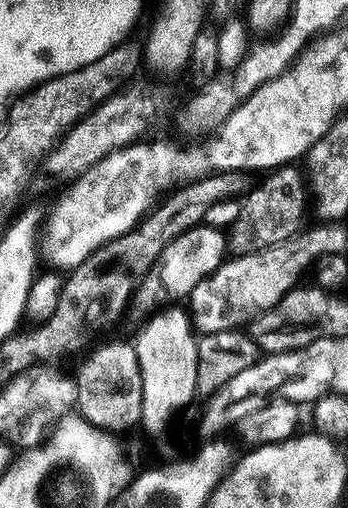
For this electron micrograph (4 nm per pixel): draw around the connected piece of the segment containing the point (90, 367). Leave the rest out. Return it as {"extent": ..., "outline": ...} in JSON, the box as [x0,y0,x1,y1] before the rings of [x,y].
{"extent":[77,341,143,433],"outline":[[[112,341],[100,346],[78,367],[77,414],[108,433],[122,431],[142,418],[143,377],[139,357],[131,342]]]}

